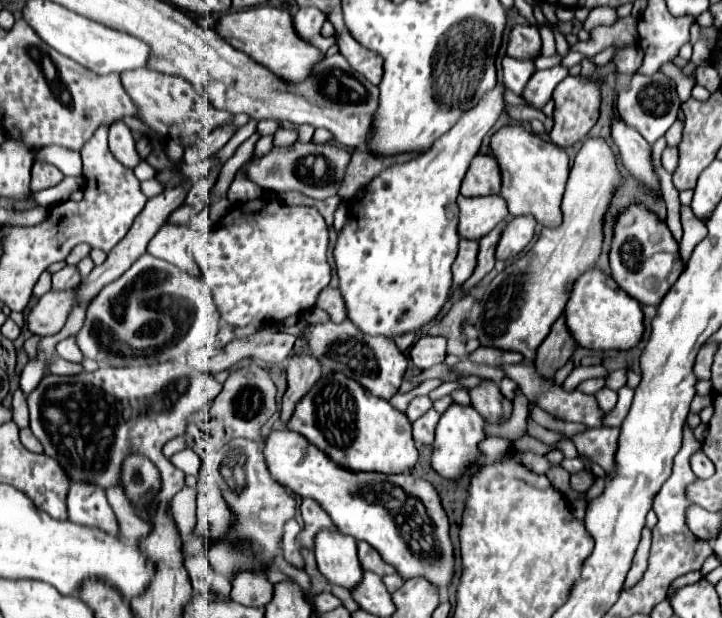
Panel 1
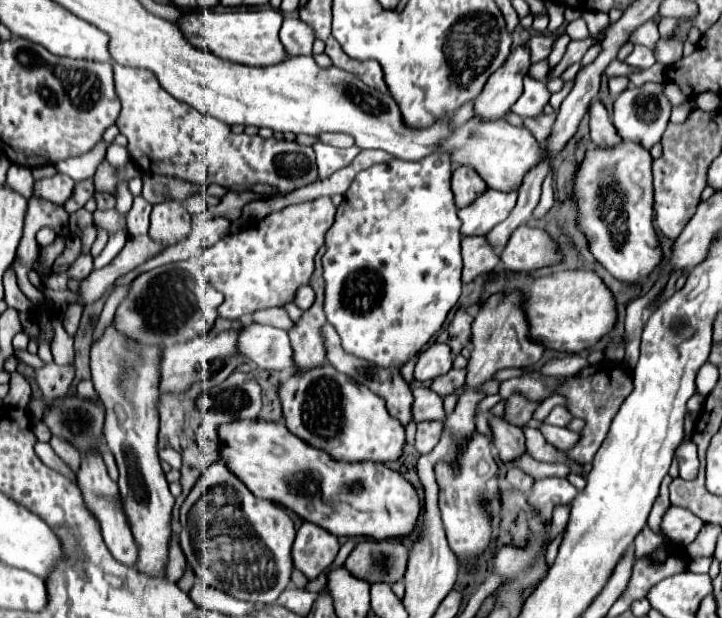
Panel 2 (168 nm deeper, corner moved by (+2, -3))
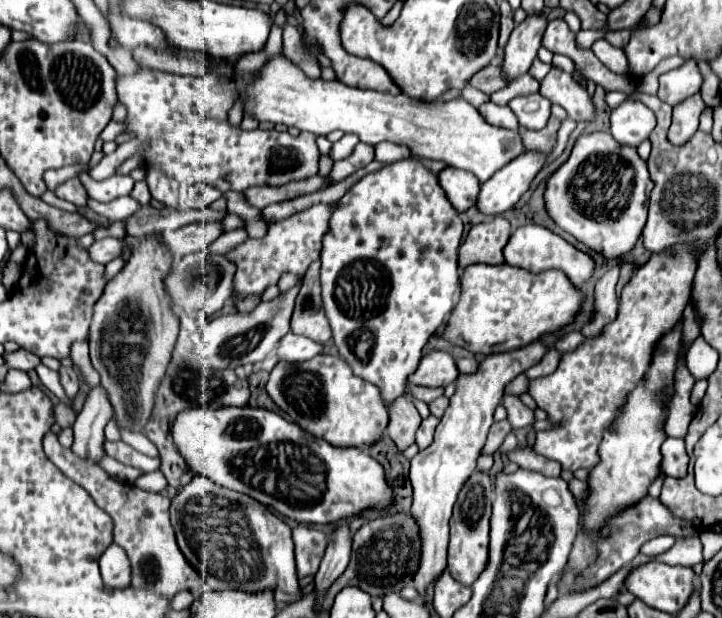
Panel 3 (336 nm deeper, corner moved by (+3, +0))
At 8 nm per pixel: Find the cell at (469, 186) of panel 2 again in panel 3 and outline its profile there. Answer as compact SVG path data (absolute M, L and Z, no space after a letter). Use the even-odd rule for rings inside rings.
M446 167L444 171L438 173L438 183L444 189L450 205L458 213L464 213L468 207L476 203L480 181L472 177L472 173L456 169L456 167Z

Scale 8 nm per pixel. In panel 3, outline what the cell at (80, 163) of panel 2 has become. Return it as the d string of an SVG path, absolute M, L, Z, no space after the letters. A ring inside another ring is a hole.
M112 119L112 121L106 125L106 129L102 131L100 137L102 137L104 141L110 141L110 139L116 139L118 135L122 135L124 131L126 131L126 121L114 121L114 119Z

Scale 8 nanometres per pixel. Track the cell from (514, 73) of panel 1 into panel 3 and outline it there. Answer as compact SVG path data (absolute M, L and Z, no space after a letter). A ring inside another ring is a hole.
M540 93L516 97L508 105L516 113L520 127L526 127L532 131L546 127L548 117L550 117L550 101L542 97Z

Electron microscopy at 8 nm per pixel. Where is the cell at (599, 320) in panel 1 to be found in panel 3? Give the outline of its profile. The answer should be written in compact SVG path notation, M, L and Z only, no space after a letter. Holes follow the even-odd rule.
M508 263L502 265L468 265L462 273L462 295L456 307L450 313L450 319L446 323L446 329L442 331L442 337L474 355L492 355L492 353L506 353L514 351L518 347L524 347L536 339L540 339L544 333L556 331L564 325L568 325L574 315L578 313L582 305L580 291L572 287L568 277L562 271L550 269L544 273L530 273L526 269L512 267Z

